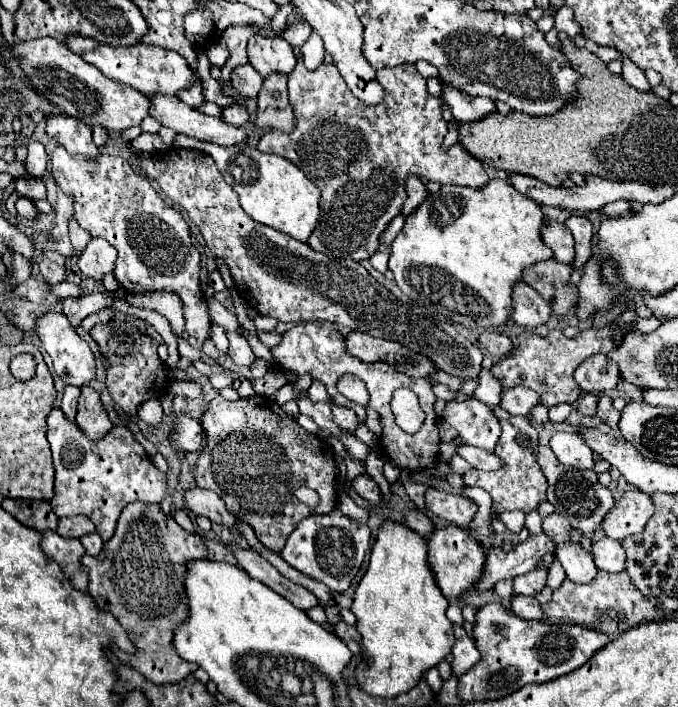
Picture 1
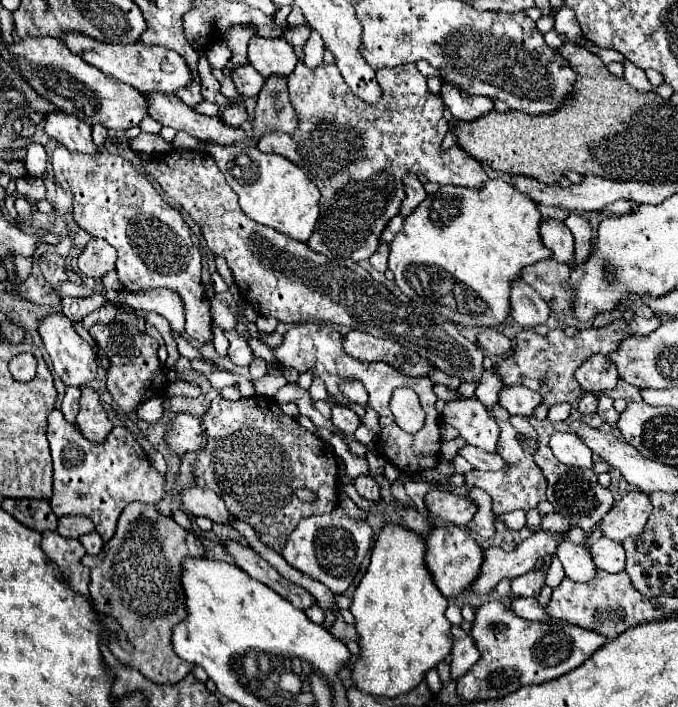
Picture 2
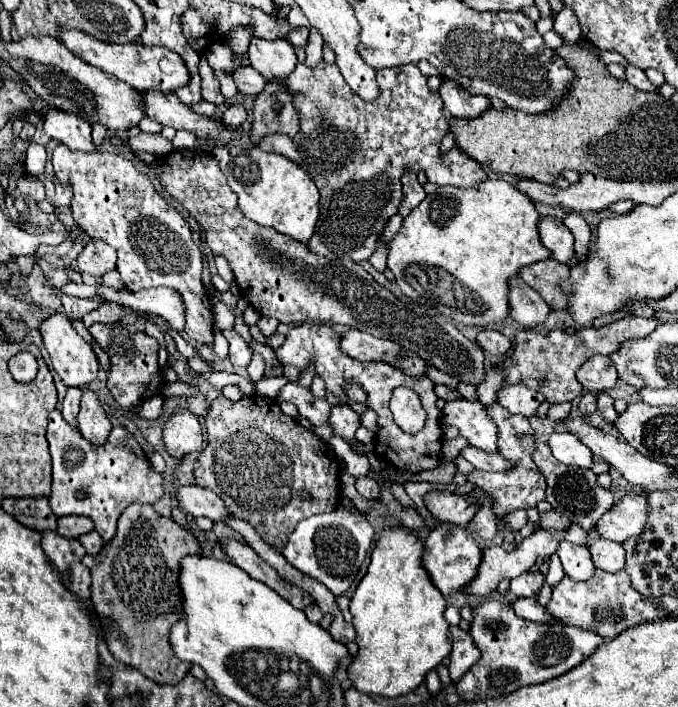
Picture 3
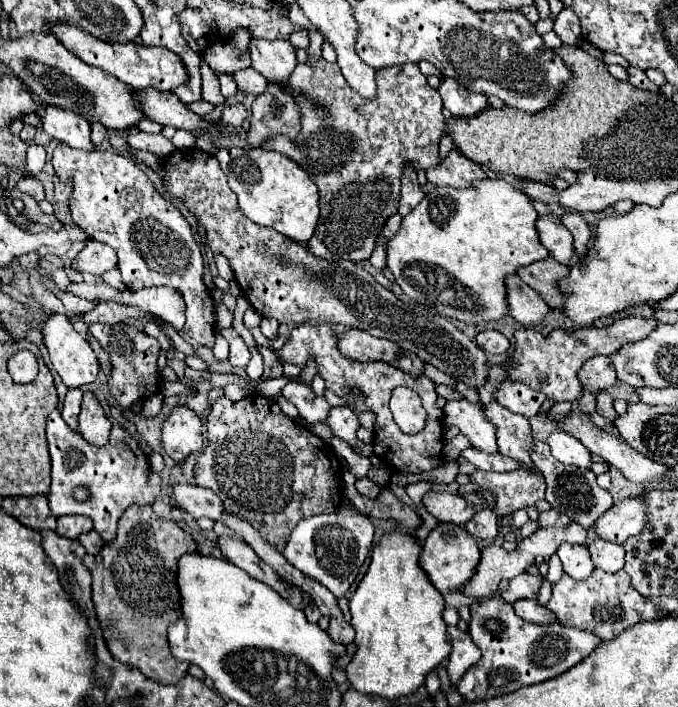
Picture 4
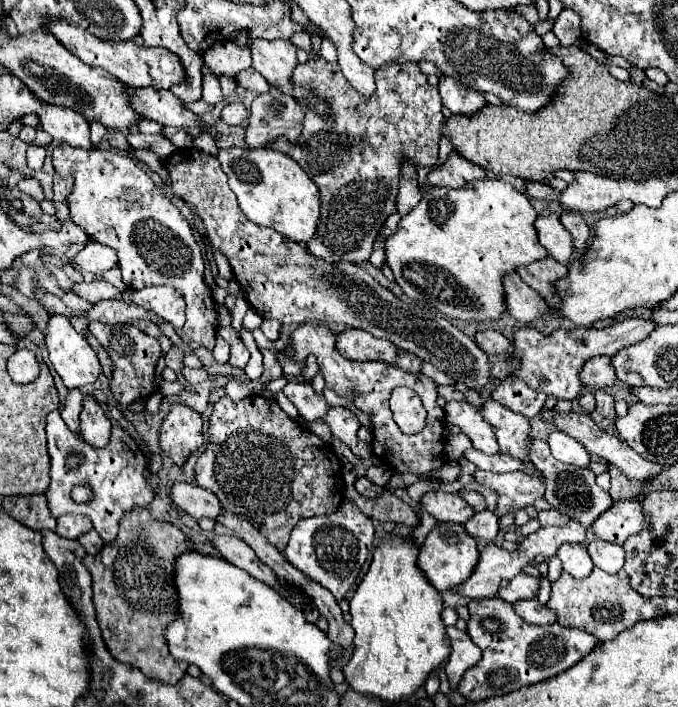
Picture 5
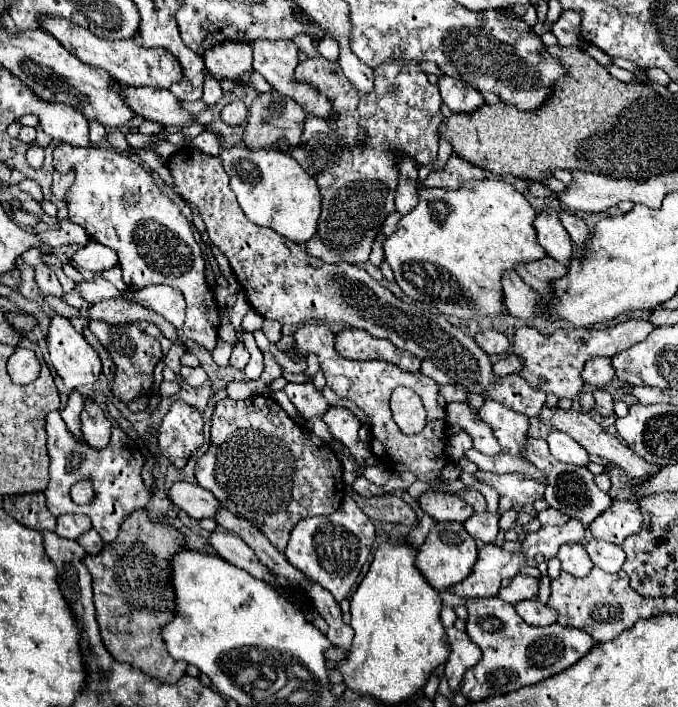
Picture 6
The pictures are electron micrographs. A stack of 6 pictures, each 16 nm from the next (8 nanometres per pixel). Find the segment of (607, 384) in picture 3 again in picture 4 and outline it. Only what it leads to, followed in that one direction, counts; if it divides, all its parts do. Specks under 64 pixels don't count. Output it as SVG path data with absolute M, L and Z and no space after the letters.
M608 356L590 358L578 372L578 380L590 392L600 392L616 386L616 370L612 368L612 360Z

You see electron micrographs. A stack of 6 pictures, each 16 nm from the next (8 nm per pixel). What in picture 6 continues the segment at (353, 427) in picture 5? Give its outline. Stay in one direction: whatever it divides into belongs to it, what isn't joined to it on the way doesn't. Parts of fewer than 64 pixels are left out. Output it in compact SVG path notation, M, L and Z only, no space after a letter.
M330 408L324 416L324 422L328 424L332 436L346 444L358 460L372 456L370 444L360 442L358 437L360 422L348 408Z

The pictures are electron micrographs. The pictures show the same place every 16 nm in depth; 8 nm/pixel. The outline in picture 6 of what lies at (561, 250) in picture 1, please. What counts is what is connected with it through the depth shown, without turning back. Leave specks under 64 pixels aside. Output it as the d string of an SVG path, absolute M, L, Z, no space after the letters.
M546 210L536 216L534 228L538 232L540 246L560 264L568 266L572 258L572 238L566 232L566 228L560 224L558 214L554 210Z

